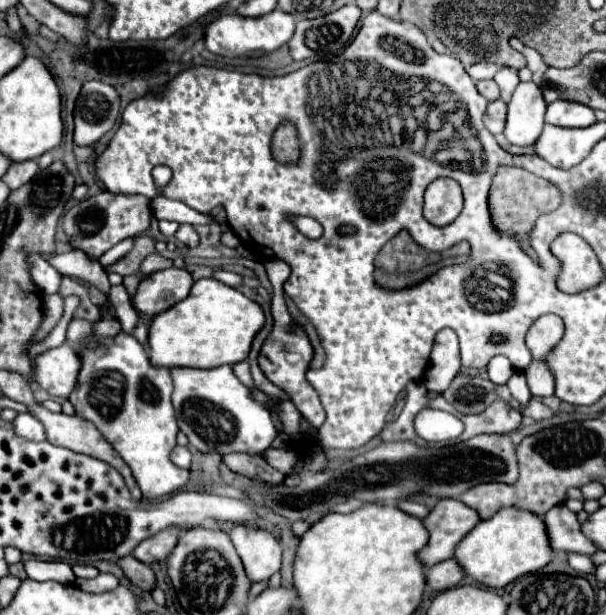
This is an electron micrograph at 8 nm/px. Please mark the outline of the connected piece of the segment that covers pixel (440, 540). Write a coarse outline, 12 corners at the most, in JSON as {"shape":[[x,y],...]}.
{"shape":[[441,499],[423,519],[429,543],[417,553],[433,567],[453,557],[479,523],[459,499]]}

